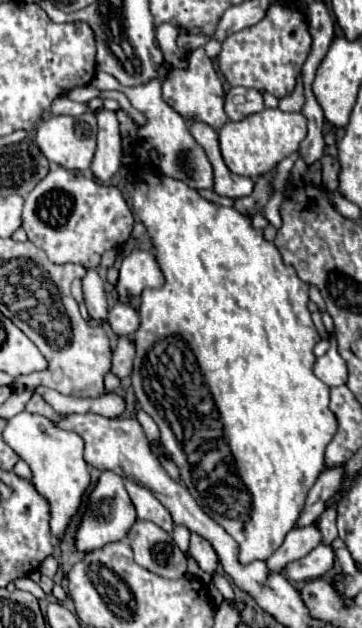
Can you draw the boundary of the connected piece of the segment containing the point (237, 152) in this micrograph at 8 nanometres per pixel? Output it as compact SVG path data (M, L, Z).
M264 109L262 113L250 115L238 123L228 121L220 129L220 151L222 151L222 157L224 157L224 161L232 173L244 175L244 177L258 177L258 175L272 171L286 155L298 151L300 141L304 137L306 137L306 117L302 113L284 113L280 109Z

